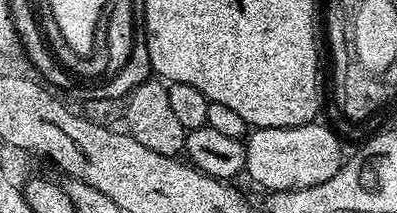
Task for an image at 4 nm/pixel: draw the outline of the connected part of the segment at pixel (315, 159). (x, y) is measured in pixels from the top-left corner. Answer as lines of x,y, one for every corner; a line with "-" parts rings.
319,121
300,127
256,127
246,136
246,178
269,191
296,191
313,185
321,185
337,173
345,158
345,150
339,139

